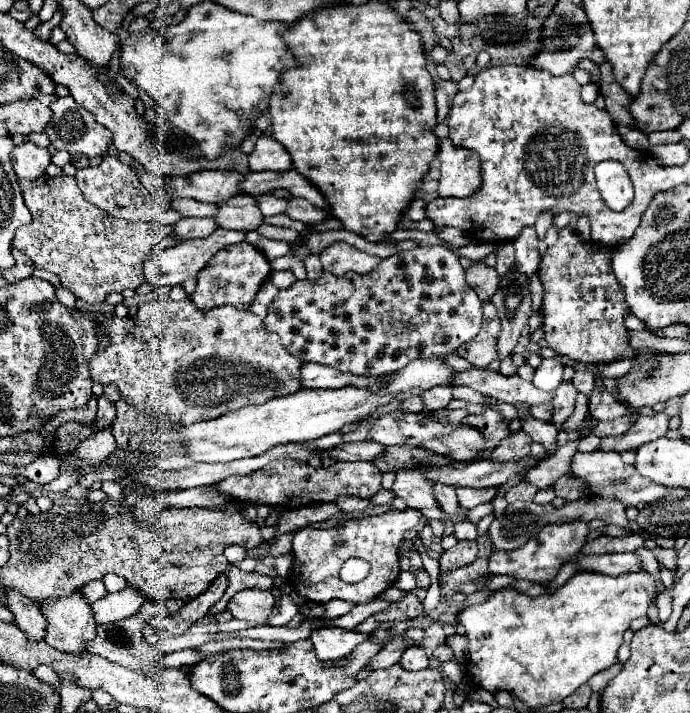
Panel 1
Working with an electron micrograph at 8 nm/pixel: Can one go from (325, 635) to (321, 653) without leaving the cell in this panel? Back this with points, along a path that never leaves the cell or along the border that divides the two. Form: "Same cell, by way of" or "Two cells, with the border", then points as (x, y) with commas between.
Same cell, by way of (329, 645)

